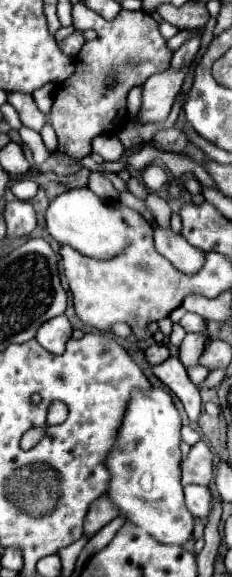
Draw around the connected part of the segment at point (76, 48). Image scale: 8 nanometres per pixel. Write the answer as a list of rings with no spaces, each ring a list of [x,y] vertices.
[[[74,30],[74,34],[70,34],[64,42],[60,42],[60,50],[66,54],[66,56],[76,56],[80,52],[80,48],[84,46],[84,36],[80,30]]]

